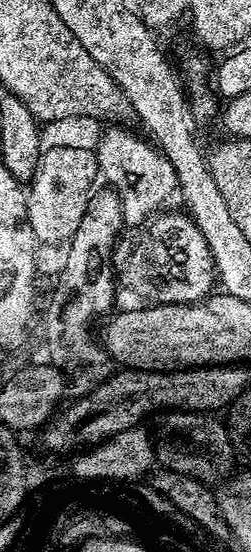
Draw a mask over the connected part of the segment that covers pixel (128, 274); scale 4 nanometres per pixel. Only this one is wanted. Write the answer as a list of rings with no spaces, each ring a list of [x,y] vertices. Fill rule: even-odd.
[[[165,210],[154,215],[144,229],[146,232],[134,244],[125,238],[118,239],[111,263],[122,289],[130,288],[131,291],[146,296],[149,299],[146,301],[159,304],[193,304],[194,301],[202,300],[214,291],[215,269],[208,235],[201,231],[189,214],[177,211]]]

